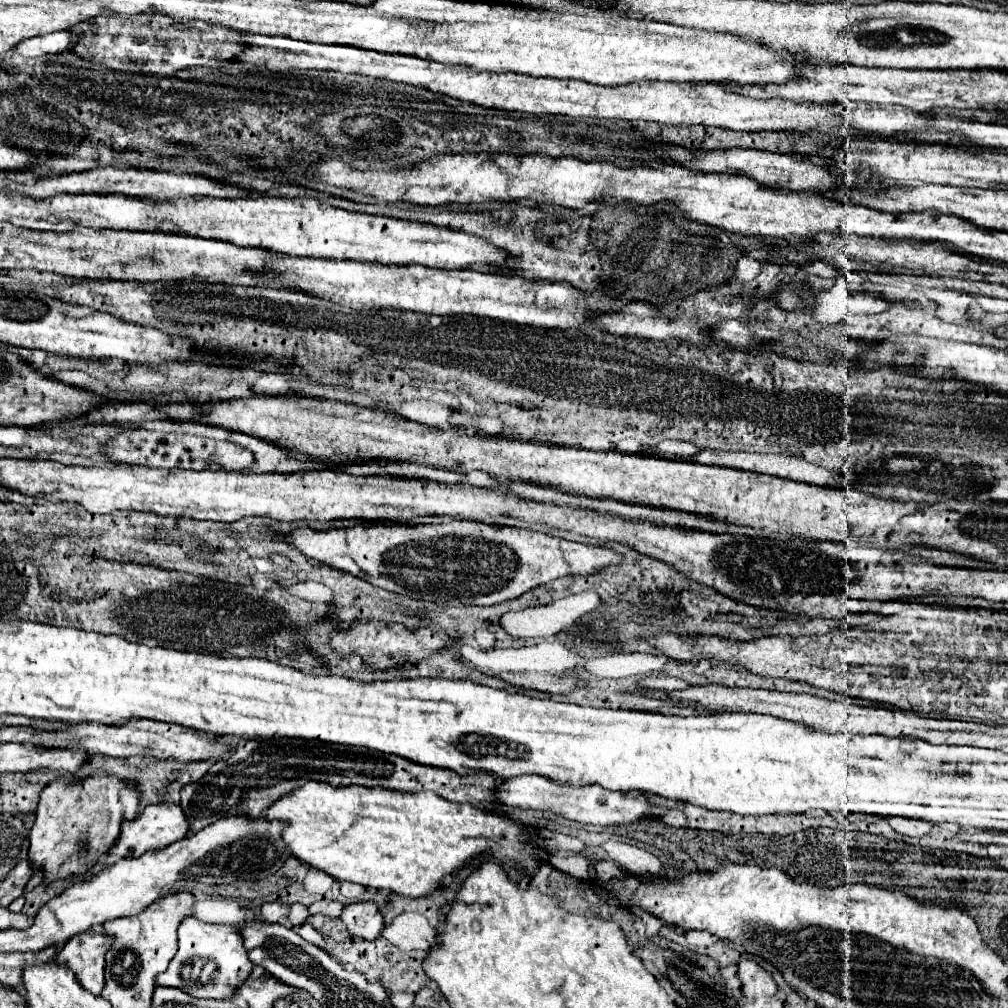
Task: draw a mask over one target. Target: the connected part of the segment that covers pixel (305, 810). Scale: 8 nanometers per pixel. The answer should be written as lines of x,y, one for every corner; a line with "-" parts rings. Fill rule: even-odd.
306,781
304,787
300,789
294,789
292,793
288,795
282,795
278,801
274,801
268,809
266,809
266,815
264,819
268,821
284,821
286,827
282,829
282,839
286,841
286,847
290,849
290,853
300,859
302,863
318,869
318,871
324,871
328,875
332,875
334,879
338,881
352,881
352,883
358,883
358,885
364,885
364,887
376,887
376,889
388,889
388,891
394,891
398,895
404,895
404,897
424,897
424,895
430,895
444,879
444,875
450,875
454,873
456,869
460,869
464,865
466,859
472,859
476,857
478,853
490,849
496,857
500,857
502,861
514,861
516,865
522,865
530,877
534,875
534,869
536,865
542,861
542,857
538,855
538,851
532,847
530,839
534,835
532,829
526,829
522,823
518,821
512,821
508,817
498,817
494,813
488,813
488,811
480,811
478,807
472,807
468,803
452,803
452,801
446,801
442,797
436,797
436,793
432,791
420,791
420,793
402,793
402,791
390,791
390,789
380,789
380,787
362,787
362,785
346,785
346,787
334,787
334,785
326,785
324,781

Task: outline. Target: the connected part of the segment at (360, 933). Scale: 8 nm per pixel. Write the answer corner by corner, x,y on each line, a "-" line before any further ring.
372,901
344,905
340,917
342,917
348,933
354,937
362,937
362,939
376,939
384,925
382,913
380,913
378,905

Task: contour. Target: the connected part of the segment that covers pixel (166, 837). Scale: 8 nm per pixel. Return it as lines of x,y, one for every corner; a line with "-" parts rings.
158,803
158,805
148,805
144,807
144,811
128,821
124,819
122,821
122,827
120,827
120,837
116,839
116,843
108,849
108,855
116,855
116,857
142,857
146,851
158,851
158,849
164,849
168,847
170,843
182,839
188,831
188,821
182,813
182,809
178,805
172,805
172,803

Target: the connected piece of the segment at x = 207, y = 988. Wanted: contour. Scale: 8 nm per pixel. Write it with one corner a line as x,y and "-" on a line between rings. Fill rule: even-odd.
184,917
180,923
180,947
168,969
156,977
156,985
176,987
188,995
204,999
232,997
236,985
242,985
254,963
248,959
236,925
204,923
196,917

